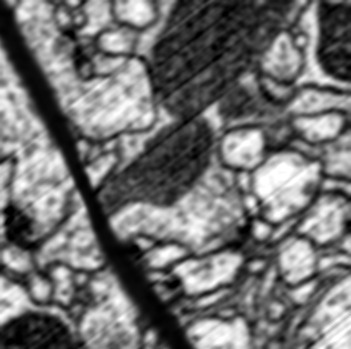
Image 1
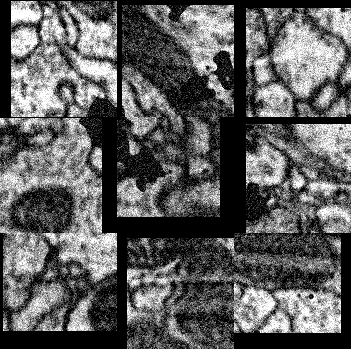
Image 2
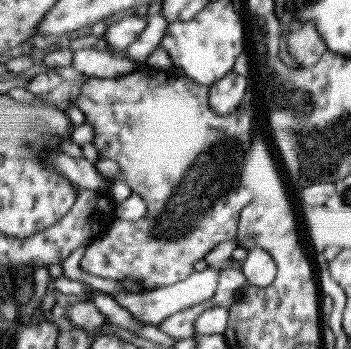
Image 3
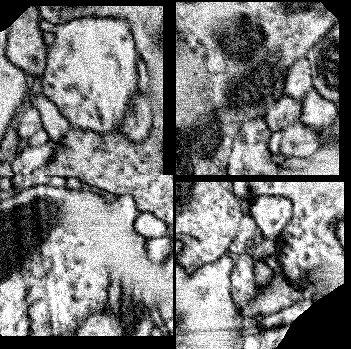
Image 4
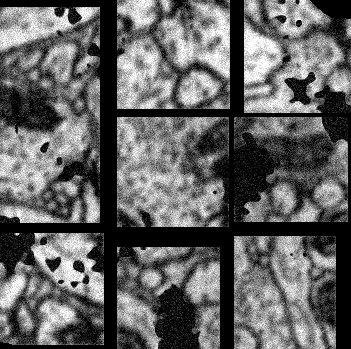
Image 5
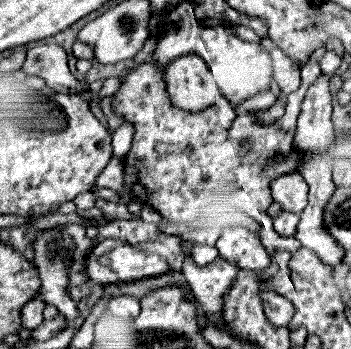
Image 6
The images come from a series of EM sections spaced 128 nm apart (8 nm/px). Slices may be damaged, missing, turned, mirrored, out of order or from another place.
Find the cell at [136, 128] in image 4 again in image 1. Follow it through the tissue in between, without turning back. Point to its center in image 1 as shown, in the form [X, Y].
[243, 149]

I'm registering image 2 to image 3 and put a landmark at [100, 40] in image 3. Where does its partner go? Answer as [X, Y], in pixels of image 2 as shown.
[283, 175]

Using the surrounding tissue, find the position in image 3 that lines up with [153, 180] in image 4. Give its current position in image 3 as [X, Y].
[169, 168]

